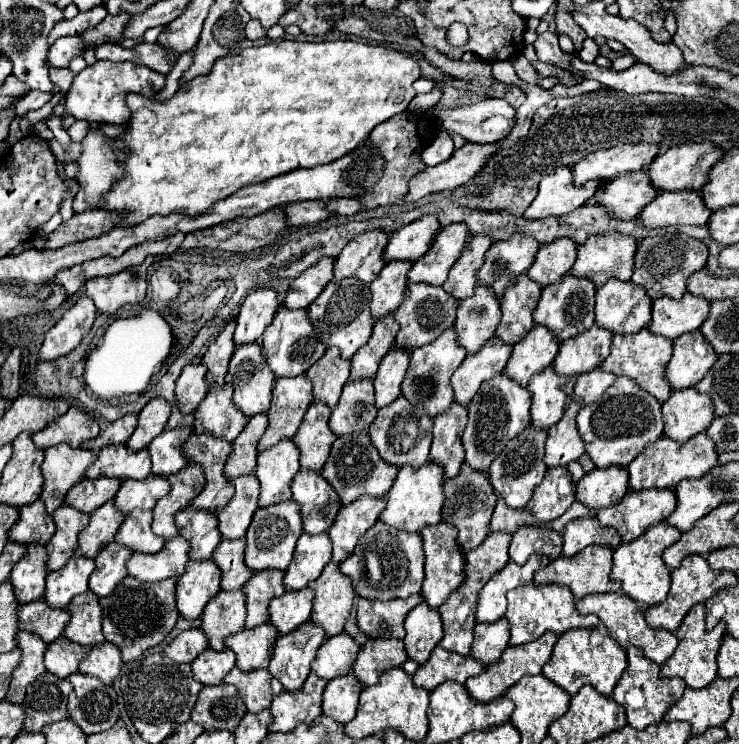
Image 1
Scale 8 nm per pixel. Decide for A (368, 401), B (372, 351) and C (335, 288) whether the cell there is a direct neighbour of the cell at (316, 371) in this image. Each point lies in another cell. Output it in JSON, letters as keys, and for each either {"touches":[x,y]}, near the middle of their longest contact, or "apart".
{"A":{"touches":[340,394]},"B":{"touches":[349,370]},"C":{"touches":[339,352]}}

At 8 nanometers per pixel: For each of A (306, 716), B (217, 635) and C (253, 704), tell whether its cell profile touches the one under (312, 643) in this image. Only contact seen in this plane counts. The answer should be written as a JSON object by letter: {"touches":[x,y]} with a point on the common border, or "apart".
{"A":{"touches":[297,689]},"B":"apart","C":{"touches":[275,678]}}

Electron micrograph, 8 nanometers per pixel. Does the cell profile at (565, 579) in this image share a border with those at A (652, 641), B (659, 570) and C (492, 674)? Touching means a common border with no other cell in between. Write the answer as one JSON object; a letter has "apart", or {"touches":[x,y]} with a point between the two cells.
{"A":{"touches":[597,593]},"B":{"touches":[610,572]},"C":"apart"}

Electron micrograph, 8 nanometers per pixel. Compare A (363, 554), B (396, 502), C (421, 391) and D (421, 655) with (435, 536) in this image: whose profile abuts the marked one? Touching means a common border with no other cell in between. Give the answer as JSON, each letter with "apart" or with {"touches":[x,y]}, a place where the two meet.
{"A":{"touches":[424,561]},"B":{"touches":[429,525]},"C":"apart","D":{"touches":[428,606]}}

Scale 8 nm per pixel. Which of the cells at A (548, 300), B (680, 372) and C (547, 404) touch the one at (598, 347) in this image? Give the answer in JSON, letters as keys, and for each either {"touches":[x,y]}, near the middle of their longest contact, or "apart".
{"A":{"touches":[576,335]},"B":"apart","C":{"touches":[561,375]}}

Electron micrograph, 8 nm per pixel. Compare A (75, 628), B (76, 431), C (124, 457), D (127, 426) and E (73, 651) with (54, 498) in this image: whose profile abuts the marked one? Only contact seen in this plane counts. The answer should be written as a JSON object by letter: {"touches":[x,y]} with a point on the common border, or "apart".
{"A":"apart","B":{"touches":[62,443]},"C":{"touches":[90,464]},"D":{"touches":[88,449]},"E":"apart"}

